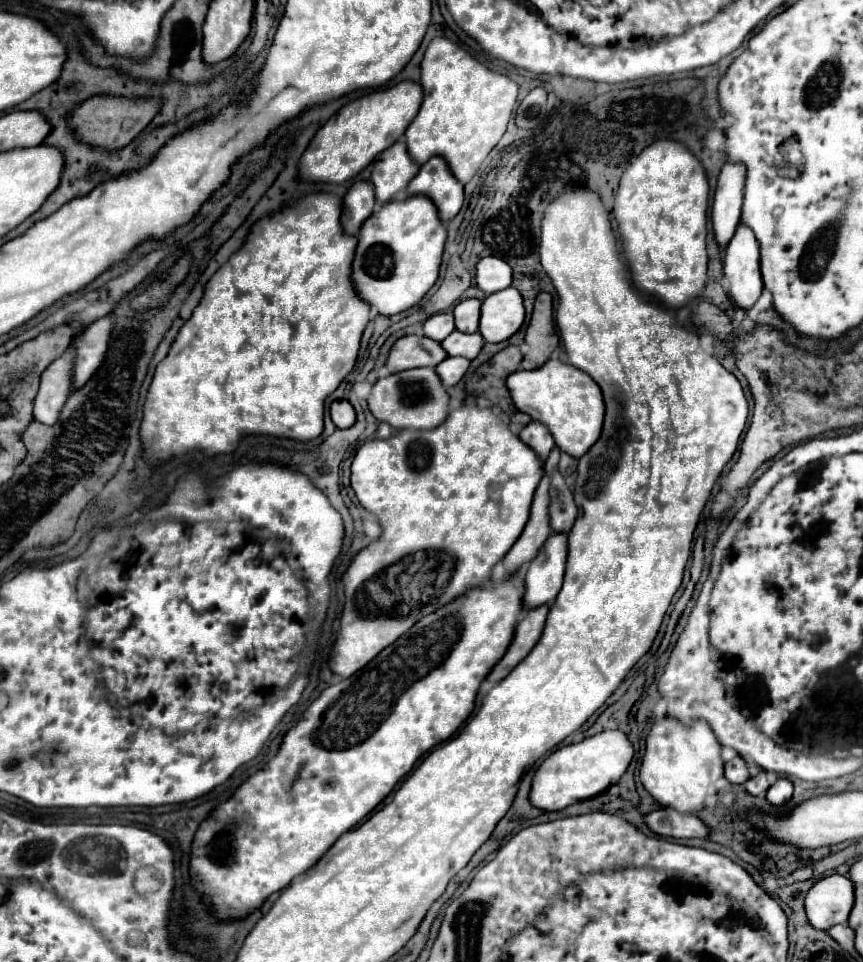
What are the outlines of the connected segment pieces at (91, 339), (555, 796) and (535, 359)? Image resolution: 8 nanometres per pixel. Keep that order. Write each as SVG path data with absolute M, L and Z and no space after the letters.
M103 316L101 320L87 326L87 330L77 340L77 344L75 344L75 346L79 346L77 358L75 358L75 384L77 384L77 388L83 386L83 382L87 382L87 378L91 378L91 374L95 374L95 366L99 366L99 362L103 362L103 350L107 350L107 338L111 338L111 316Z
M619 730L601 732L597 736L585 738L583 742L559 748L549 758L545 758L543 764L535 770L529 802L539 810L553 812L563 810L565 806L571 806L577 800L591 798L607 790L611 784L617 784L621 774L627 770L631 758L633 758L633 746L627 740L627 736Z
M539 292L535 298L535 310L531 314L531 322L525 332L525 342L529 344L529 352L521 362L523 370L543 366L543 362L551 356L551 352L559 344L559 336L553 324L553 302L551 294L547 292Z

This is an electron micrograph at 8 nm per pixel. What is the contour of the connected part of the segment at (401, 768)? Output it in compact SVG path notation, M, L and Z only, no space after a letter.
M521 574L505 576L489 588L467 590L415 622L411 630L373 658L369 666L353 674L351 680L343 680L321 692L305 710L299 724L287 732L279 754L265 770L251 776L227 802L219 804L195 834L191 852L193 886L209 896L221 918L249 914L267 896L283 890L295 876L309 870L341 834L351 830L389 796L395 784L411 772L413 764L425 752L449 740L459 730L475 710L481 682L503 658L503 652L507 652L521 612Z

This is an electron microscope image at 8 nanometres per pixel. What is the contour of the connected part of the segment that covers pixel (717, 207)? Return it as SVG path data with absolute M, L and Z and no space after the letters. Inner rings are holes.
M725 162L717 180L711 210L715 238L721 246L729 244L731 236L735 234L735 226L739 224L743 188L745 188L745 166L741 162Z

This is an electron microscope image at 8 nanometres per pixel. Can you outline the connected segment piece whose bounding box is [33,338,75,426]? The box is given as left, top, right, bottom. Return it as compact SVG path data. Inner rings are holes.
M75 338L71 340L69 348L53 360L41 374L41 384L39 392L35 396L35 410L33 416L37 422L53 426L59 420L59 414L71 396L73 390L73 358L75 358L75 348L73 348Z

